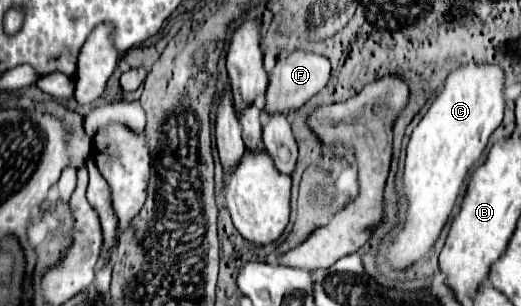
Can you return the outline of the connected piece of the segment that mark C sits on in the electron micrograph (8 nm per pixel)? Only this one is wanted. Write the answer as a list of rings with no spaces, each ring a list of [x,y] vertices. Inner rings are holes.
[[[469,63],[457,67],[447,77],[441,95],[433,101],[427,115],[413,129],[403,173],[409,215],[401,221],[399,235],[387,255],[393,267],[407,269],[433,247],[449,219],[463,181],[485,151],[491,133],[503,121],[503,83],[505,73],[497,65]]]

